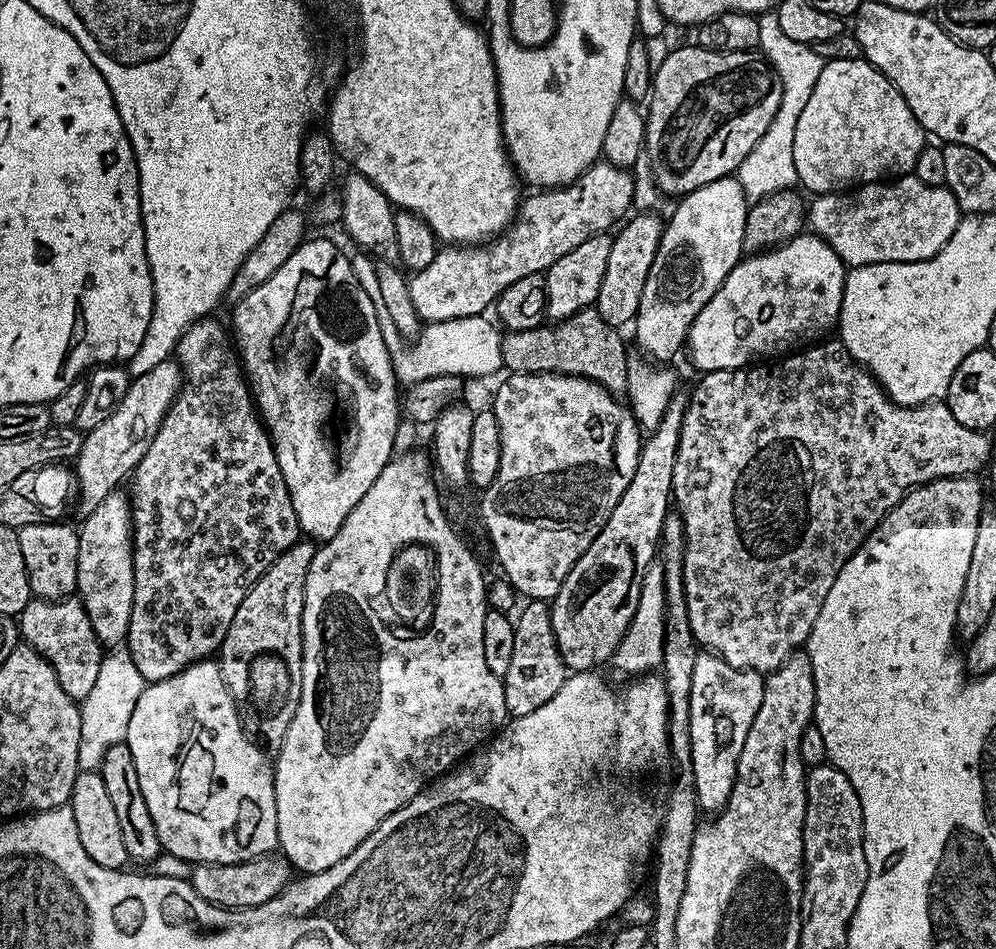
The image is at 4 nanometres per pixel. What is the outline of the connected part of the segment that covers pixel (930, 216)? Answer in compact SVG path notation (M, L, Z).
M914 174L879 184L864 184L846 192L815 197L806 220L845 265L857 268L878 262L922 262L934 258L959 226L962 213L947 186L926 186Z

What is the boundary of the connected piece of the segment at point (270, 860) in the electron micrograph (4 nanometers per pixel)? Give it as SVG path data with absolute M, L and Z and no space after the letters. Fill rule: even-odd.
M269 854L237 864L198 864L191 869L190 883L198 898L206 898L219 908L253 908L270 902L282 889L288 887L294 869L283 855Z

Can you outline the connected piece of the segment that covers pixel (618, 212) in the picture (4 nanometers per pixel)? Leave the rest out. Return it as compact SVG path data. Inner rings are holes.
M597 162L590 165L574 183L567 184L565 188L533 191L533 196L529 200L527 197L521 203L515 220L499 236L479 246L441 247L434 260L408 280L410 300L419 319L433 324L481 315L485 311L484 307L487 304L488 307L495 305L502 290L506 290L506 286L514 286L518 278L526 278L535 272L544 274L558 258L570 253L570 250L592 235L611 233L629 215L628 207L636 196L636 184L632 181L632 175L629 169L619 168L607 162Z

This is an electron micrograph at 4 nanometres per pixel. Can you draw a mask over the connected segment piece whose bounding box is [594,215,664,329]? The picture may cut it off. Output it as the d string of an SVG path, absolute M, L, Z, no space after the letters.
M634 216L612 236L610 260L594 303L597 314L610 326L619 329L623 329L624 324L631 325L636 319L636 311L642 302L642 289L646 286L650 266L654 266L654 254L658 254L660 235L664 233L664 224L658 217Z

